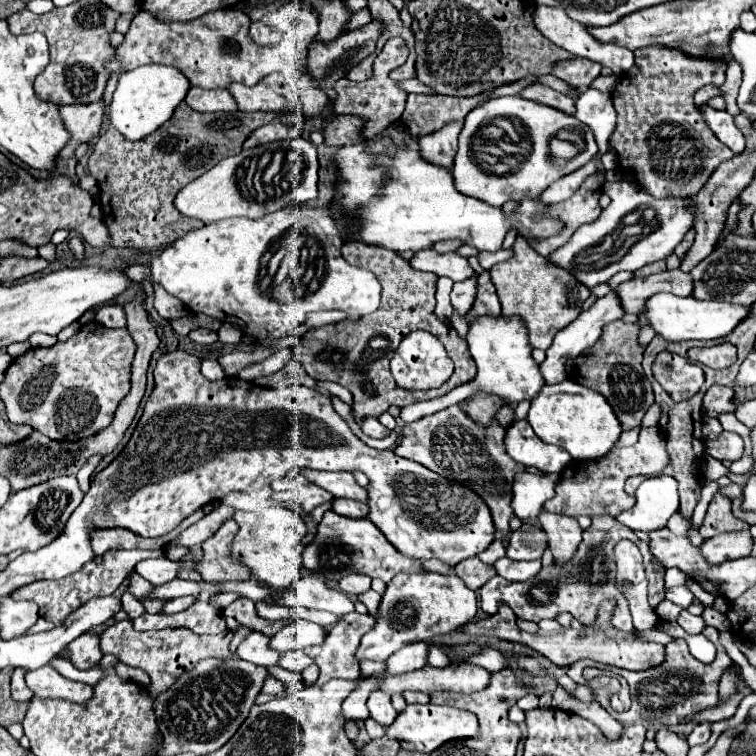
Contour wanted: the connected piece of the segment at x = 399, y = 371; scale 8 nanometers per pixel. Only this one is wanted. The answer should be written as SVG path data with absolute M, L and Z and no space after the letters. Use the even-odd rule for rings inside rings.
M413 331L401 341L399 349L395 351L391 359L391 373L397 385L405 389L433 389L433 387L441 387L451 377L453 361L449 359L445 347L435 335L427 331Z

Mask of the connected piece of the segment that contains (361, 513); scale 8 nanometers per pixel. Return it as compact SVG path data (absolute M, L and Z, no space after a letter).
M333 499L333 511L337 511L343 517L353 517L353 519L363 519L369 515L369 507L361 505L361 501L341 501Z

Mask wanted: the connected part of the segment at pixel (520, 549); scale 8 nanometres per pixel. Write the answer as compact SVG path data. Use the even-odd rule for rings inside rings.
M525 523L521 529L511 533L509 545L507 545L507 557L513 561L531 561L543 555L547 547L547 537L543 529L525 531Z

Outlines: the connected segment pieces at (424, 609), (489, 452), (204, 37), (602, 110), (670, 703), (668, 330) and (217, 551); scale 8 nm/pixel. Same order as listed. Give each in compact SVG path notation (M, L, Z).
M401 573L387 585L379 611L375 615L375 627L361 637L361 645L355 653L359 661L387 661L395 651L407 643L431 641L437 635L453 633L469 623L477 613L477 595L457 575L439 573Z
M451 405L435 415L409 423L403 429L399 445L395 447L395 455L421 463L427 469L473 489L479 497L485 499L485 503L493 513L493 521L497 527L495 537L503 539L511 531L509 529L509 519L513 517L511 485L515 475L525 469L505 453L503 439L505 429L501 425L493 423L489 429L481 429L479 425L473 425L473 421L465 417L465 413L461 413L459 405Z
M219 9L207 13L205 17L199 17L197 21L175 25L165 25L163 21L155 21L151 13L139 11L131 23L131 29L125 35L125 43L115 49L115 57L107 65L107 69L109 73L115 73L117 69L131 71L149 63L165 63L181 69L189 77L191 85L197 85L201 89L227 89L231 83L243 83L253 87L263 77L279 73L283 77L285 93L291 97L299 95L301 101L299 67L301 58L309 57L309 47L307 54L299 54L299 44L292 43L295 44L291 42L290 46L289 35L281 33L281 39L279 43L275 43L275 47L257 45L249 37L249 17L243 11Z
M587 89L577 99L577 113L575 117L585 123L599 145L599 157L607 151L607 141L615 129L615 109L611 103L611 95L601 93L597 89Z
M705 627L703 635L717 645L717 659L711 665L703 665L697 659L693 659L691 653L689 653L689 649L687 649L685 639L675 639L673 643L669 643L665 647L667 649L667 661L665 661L665 665L655 667L655 669L647 669L647 671L641 671L641 673L627 671L627 677L625 679L627 679L627 683L631 687L631 701L633 701L629 711L617 713L610 705L609 692L619 690L620 688L620 683L615 678L610 679L605 676L599 676L592 680L591 685L592 688L594 687L596 701L608 713L611 713L619 723L623 723L623 725L635 723L635 721L649 721L649 723L659 721L659 723L667 723L667 725L677 725L683 717L713 707L717 703L717 697L719 697L719 681L721 681L721 675L729 667L733 667L733 661L727 655L727 651L723 649L723 645L719 643L717 629Z
M657 293L647 301L647 311L639 315L639 325L651 323L657 335L663 335L667 341L683 341L683 339L725 339L747 315L751 313L751 307L737 305L737 303L725 303L725 301L699 301L693 297L677 297L673 293Z
M233 519L225 521L221 529L203 543L203 559L197 563L197 573L211 583L225 581L247 581L251 579L249 569L243 563L235 561L231 555L231 541L237 535L239 527Z

